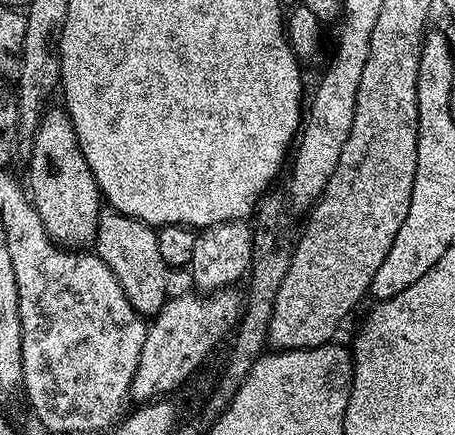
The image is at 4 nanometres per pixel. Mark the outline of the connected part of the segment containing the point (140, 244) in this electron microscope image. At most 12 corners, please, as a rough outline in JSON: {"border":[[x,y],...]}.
{"border":[[99,214],[93,249],[137,312],[168,301],[169,266],[152,226]]}

